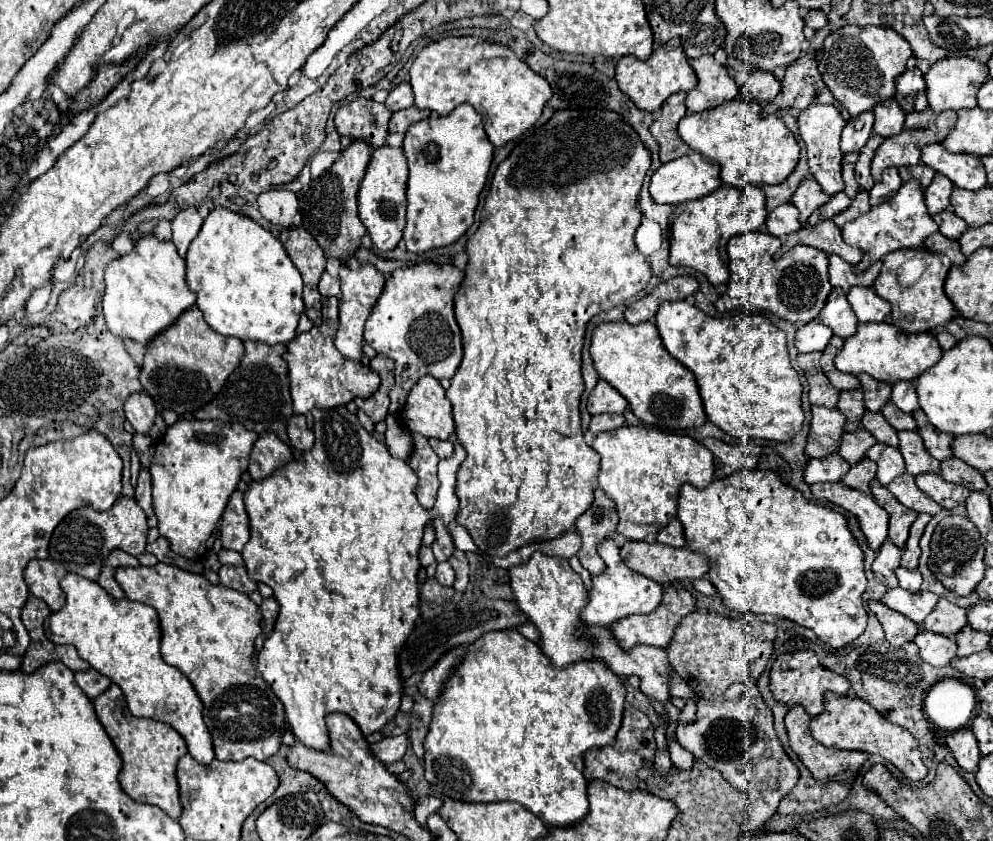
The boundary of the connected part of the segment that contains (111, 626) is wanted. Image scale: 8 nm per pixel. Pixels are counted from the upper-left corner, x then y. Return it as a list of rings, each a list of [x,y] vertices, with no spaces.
[[[68,573],[60,581],[60,587],[66,593],[66,605],[44,621],[46,637],[58,645],[74,645],[84,661],[122,689],[126,705],[134,717],[158,719],[174,727],[186,741],[188,753],[198,763],[212,763],[214,747],[202,721],[200,699],[192,683],[176,667],[164,663],[160,655],[162,633],[158,613],[144,603],[114,599],[94,581],[74,573]]]

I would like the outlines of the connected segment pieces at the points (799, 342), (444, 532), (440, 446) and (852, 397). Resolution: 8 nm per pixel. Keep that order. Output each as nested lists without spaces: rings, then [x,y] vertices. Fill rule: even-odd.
[[[818,319],[806,323],[796,331],[796,349],[798,353],[812,353],[812,351],[824,351],[828,341],[832,339],[832,331],[822,325]]]
[[[432,519],[432,521],[434,521],[434,529],[436,529],[436,541],[432,543],[432,553],[434,553],[436,561],[442,563],[442,561],[448,561],[448,557],[452,555],[454,543],[452,543],[452,537],[450,537],[448,529],[444,527],[444,523],[440,519]]]
[[[430,439],[430,447],[438,453],[440,459],[450,457],[454,453],[454,445],[450,441],[438,441],[438,439]]]
[[[862,389],[842,391],[842,393],[840,393],[840,401],[838,401],[838,411],[842,411],[844,417],[846,417],[844,431],[856,431],[856,429],[860,427],[862,413],[866,413]]]

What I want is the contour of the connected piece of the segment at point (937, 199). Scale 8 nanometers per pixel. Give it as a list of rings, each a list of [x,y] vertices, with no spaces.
[[[936,173],[932,183],[924,191],[924,201],[926,201],[930,215],[936,215],[938,211],[944,211],[950,207],[952,189],[954,189],[954,185],[950,183],[950,179],[944,177],[942,173]]]

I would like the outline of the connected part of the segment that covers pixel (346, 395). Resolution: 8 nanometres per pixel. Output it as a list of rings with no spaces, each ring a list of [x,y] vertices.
[[[338,301],[328,303],[322,307],[322,325],[312,327],[308,333],[298,333],[294,341],[290,341],[286,363],[288,363],[288,379],[290,379],[290,393],[294,403],[294,413],[308,413],[312,407],[316,409],[330,409],[338,405],[346,405],[354,397],[370,397],[378,385],[380,377],[358,361],[348,361],[338,353],[334,347],[334,333],[338,329]]]

